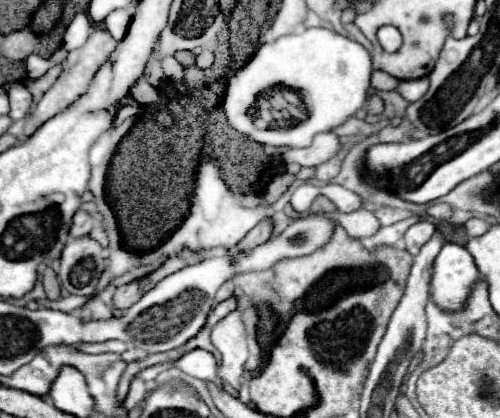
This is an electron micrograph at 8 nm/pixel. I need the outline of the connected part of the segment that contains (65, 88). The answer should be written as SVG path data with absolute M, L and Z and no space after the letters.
M97 28L91 30L87 42L85 42L81 48L69 52L67 64L63 66L63 72L59 74L59 78L55 80L55 84L45 92L45 96L41 98L41 102L37 104L37 108L31 112L31 116L29 116L29 120L27 120L25 132L27 132L27 134L33 134L37 126L41 126L41 124L47 122L49 118L61 114L61 110L67 110L69 106L73 106L73 102L75 102L81 94L85 94L85 90L89 90L89 86L91 86L91 82L93 82L97 70L105 64L105 58L109 58L109 54L111 54L115 48L117 48L117 40L109 34L109 30L97 30Z

